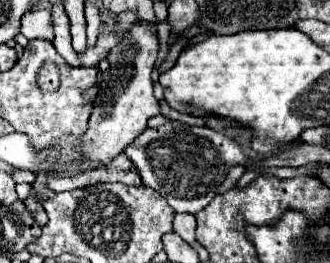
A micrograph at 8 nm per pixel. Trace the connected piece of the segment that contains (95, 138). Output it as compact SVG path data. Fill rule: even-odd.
M135 22L131 30L123 36L123 42L115 46L109 54L109 72L101 76L99 98L95 100L89 128L83 134L83 144L91 150L91 162L83 162L83 166L75 166L67 174L77 174L79 170L87 170L87 166L99 166L99 162L111 162L117 154L121 154L123 146L129 146L139 132L147 128L147 120L159 114L159 101L154 96L151 70L157 58L159 40L151 30L149 22Z

